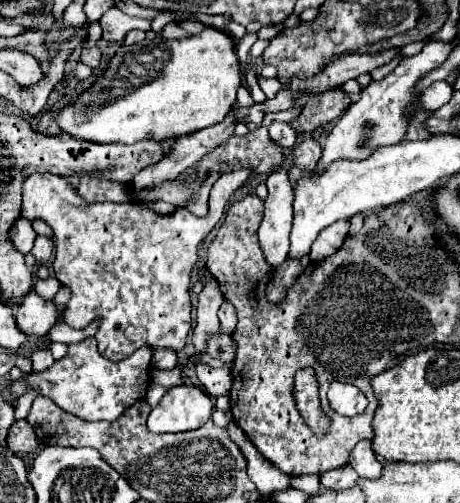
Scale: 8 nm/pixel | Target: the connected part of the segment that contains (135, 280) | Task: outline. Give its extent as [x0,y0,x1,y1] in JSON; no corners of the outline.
[21,168,251,362]

